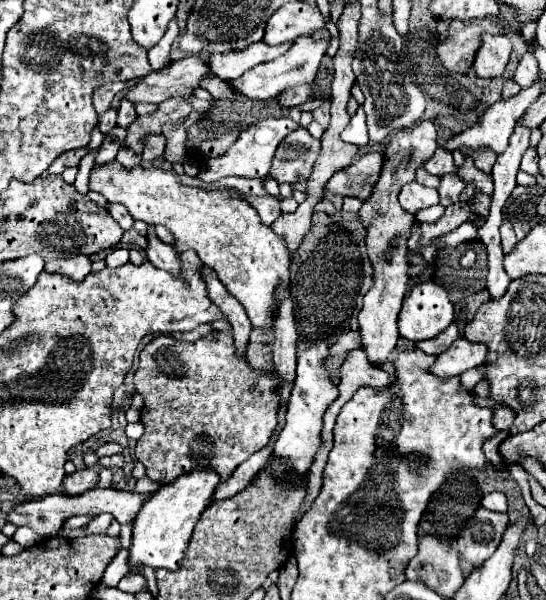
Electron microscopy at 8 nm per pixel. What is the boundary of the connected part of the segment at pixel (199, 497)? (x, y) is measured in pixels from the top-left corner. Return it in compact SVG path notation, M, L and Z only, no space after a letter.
M213 470L189 472L187 476L181 476L175 482L161 486L143 504L143 508L139 510L139 514L133 522L133 536L131 536L131 548L129 548L131 572L135 572L143 566L149 566L153 570L181 568L181 562L189 548L191 532L193 532L201 512L205 510L205 506L211 502L211 494L217 484L219 484L219 478Z

